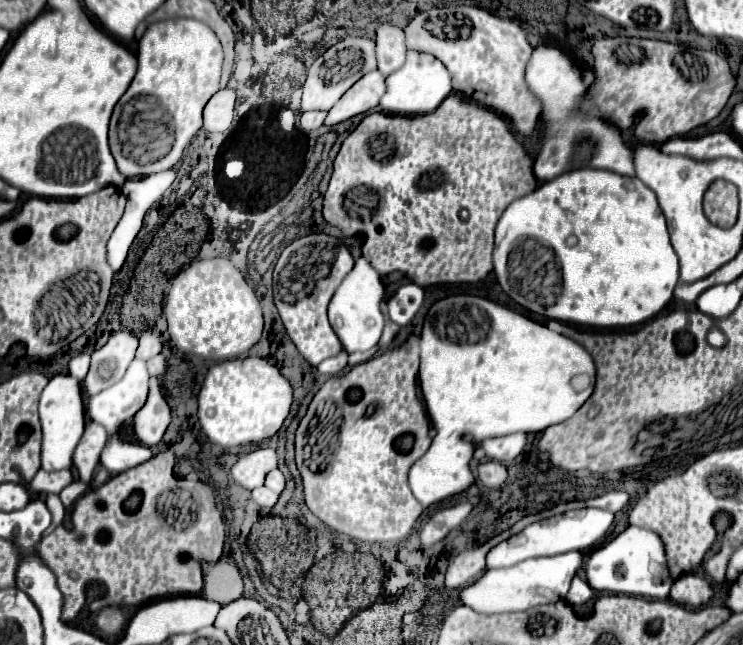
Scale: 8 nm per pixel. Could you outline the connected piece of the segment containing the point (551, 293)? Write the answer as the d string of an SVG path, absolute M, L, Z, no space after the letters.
M580 168L566 174L556 176L550 182L540 184L530 196L524 196L522 200L516 200L506 208L502 218L496 226L496 244L494 244L494 272L502 286L502 290L520 306L534 314L542 314L552 320L570 322L570 324L586 324L586 326L600 326L600 328L616 328L616 326L634 326L640 322L646 322L654 318L672 298L674 286L678 282L678 256L670 244L666 218L658 206L656 194L642 184L638 178L632 176L620 176L610 170L596 170L596 168Z

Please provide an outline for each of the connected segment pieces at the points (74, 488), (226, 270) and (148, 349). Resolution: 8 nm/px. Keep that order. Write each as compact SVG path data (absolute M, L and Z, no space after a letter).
M80 480L68 484L68 486L60 492L60 500L62 500L64 508L70 508L70 506L72 506L84 492L86 492L86 484L82 484Z
M222 258L194 260L178 272L172 278L172 286L166 296L164 314L168 318L172 344L180 352L196 354L214 362L244 356L262 338L264 330L262 308L254 288L230 260Z
M144 332L142 336L140 336L140 346L138 346L138 352L136 352L136 356L138 358L142 358L142 360L148 360L148 358L152 358L152 356L156 356L156 354L160 354L162 352L162 338L158 336L158 334L154 334L154 332Z

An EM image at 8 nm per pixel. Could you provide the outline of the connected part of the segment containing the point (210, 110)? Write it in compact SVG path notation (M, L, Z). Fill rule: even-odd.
M224 88L224 90L216 92L204 108L204 128L208 132L226 132L224 130L232 124L232 112L234 112L234 116L240 114L240 110L236 106L238 106L238 99L236 99L234 90Z

